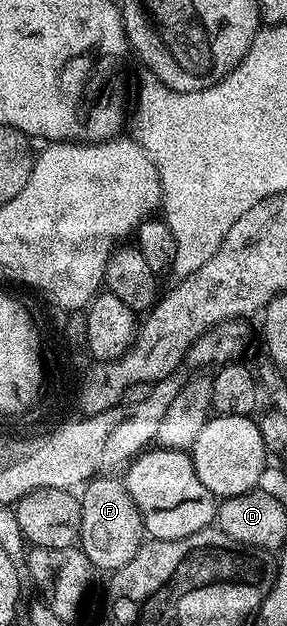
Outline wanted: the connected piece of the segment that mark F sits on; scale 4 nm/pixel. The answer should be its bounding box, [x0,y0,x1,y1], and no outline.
[80,475,144,574]

